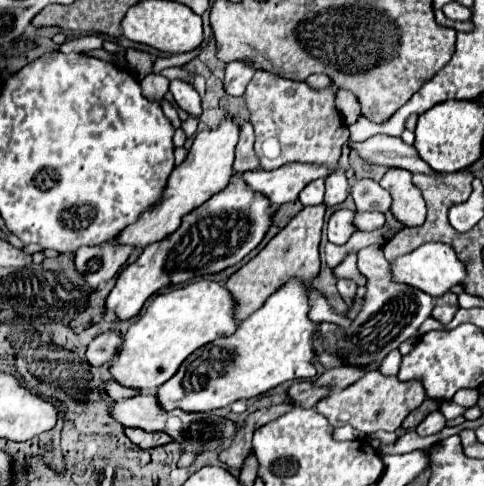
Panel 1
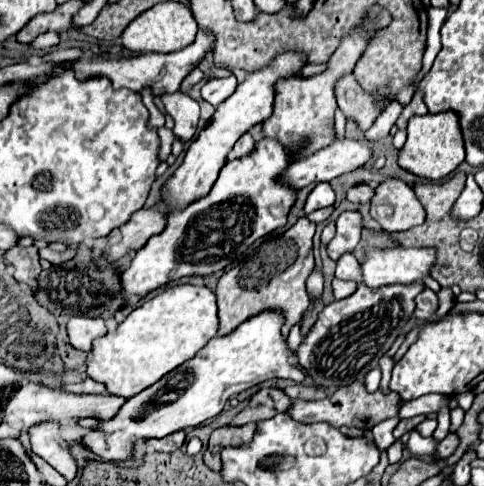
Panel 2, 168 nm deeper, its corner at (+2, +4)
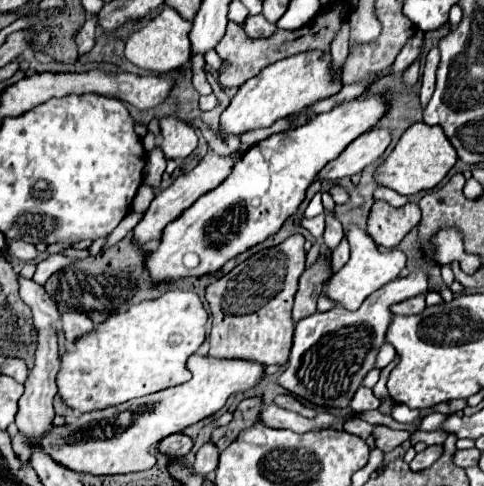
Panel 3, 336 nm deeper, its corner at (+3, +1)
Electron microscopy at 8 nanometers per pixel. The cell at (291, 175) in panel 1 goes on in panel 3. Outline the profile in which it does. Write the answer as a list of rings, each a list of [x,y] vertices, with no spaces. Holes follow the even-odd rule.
[[[383,127],[371,129],[361,137],[357,137],[353,143],[349,143],[347,149],[335,161],[327,163],[319,173],[319,177],[329,181],[351,177],[363,171],[367,165],[375,163],[385,153],[389,143],[391,143],[391,129]]]

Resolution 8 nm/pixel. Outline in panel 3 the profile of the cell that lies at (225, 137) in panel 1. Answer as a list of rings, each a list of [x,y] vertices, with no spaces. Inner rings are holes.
[[[305,51],[291,55],[265,67],[257,77],[249,79],[243,87],[239,87],[231,105],[221,115],[221,129],[229,135],[241,135],[249,129],[269,127],[277,119],[299,113],[305,107],[339,93],[341,87],[343,81],[333,67],[329,51]]]

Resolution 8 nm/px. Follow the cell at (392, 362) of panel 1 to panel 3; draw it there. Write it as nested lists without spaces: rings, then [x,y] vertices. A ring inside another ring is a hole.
[[[359,387],[349,407],[351,407],[353,413],[363,413],[363,411],[369,411],[369,409],[379,409],[379,399],[373,395],[371,389]]]

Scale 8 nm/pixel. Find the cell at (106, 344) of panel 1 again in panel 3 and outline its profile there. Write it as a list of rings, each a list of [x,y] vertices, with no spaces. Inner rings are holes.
[[[63,313],[63,333],[67,341],[75,341],[79,335],[89,333],[93,327],[93,321],[83,313]]]

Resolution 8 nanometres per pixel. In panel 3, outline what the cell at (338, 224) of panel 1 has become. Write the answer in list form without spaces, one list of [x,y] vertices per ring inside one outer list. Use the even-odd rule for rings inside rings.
[[[317,215],[317,217],[313,217],[313,219],[307,219],[307,217],[301,217],[299,219],[299,225],[303,227],[303,229],[307,229],[315,239],[321,239],[321,235],[323,235],[323,229],[325,229],[325,215]]]

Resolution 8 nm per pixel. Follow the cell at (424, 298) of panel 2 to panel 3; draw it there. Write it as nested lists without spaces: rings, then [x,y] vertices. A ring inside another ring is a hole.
[[[417,295],[411,299],[405,299],[403,303],[397,303],[395,307],[391,307],[393,315],[417,315],[425,309],[425,295]]]

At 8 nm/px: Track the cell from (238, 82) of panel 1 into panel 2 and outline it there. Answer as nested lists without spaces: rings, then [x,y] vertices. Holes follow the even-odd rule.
[[[230,74],[228,78],[210,78],[202,86],[202,98],[212,106],[218,106],[220,102],[224,102],[228,96],[234,94],[236,86],[238,86],[238,80],[234,74]]]

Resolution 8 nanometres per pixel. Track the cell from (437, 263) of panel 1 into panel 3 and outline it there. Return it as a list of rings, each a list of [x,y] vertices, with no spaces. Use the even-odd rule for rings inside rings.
[[[349,225],[345,229],[345,237],[351,245],[351,257],[349,261],[337,271],[331,275],[329,283],[327,283],[327,289],[325,289],[325,295],[335,301],[335,305],[347,309],[347,311],[355,311],[359,309],[359,305],[377,289],[381,289],[385,283],[393,281],[399,277],[399,271],[405,267],[405,253],[401,253],[399,249],[389,249],[389,251],[381,251],[373,241],[371,237],[359,229],[357,225]]]

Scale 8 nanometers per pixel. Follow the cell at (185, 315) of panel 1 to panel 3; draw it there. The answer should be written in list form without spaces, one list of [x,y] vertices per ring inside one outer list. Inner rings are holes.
[[[169,289],[157,299],[137,303],[119,315],[109,315],[103,323],[95,327],[95,331],[89,331],[87,335],[75,339],[75,347],[67,349],[61,355],[61,369],[57,373],[57,393],[61,401],[69,409],[87,413],[95,409],[107,409],[129,399],[145,397],[155,391],[189,381],[191,373],[185,369],[185,361],[205,341],[207,319],[209,315],[203,307],[203,301],[193,291],[185,289]]]

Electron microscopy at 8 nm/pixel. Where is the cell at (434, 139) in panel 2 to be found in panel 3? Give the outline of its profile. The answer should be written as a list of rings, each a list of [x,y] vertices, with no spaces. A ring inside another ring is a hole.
[[[415,123],[403,133],[395,149],[389,153],[389,157],[377,167],[373,179],[377,185],[389,187],[399,195],[413,195],[439,185],[443,177],[449,173],[449,169],[455,165],[455,161],[457,161],[457,153],[449,143],[449,139],[443,135],[441,127]]]

